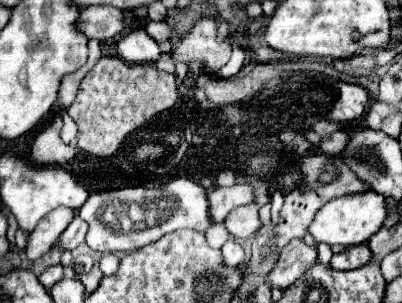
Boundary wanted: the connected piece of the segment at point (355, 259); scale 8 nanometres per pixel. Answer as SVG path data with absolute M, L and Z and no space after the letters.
M366 244L350 246L340 254L334 254L330 260L330 266L336 270L356 270L360 266L366 266L372 262L372 250L368 250Z

